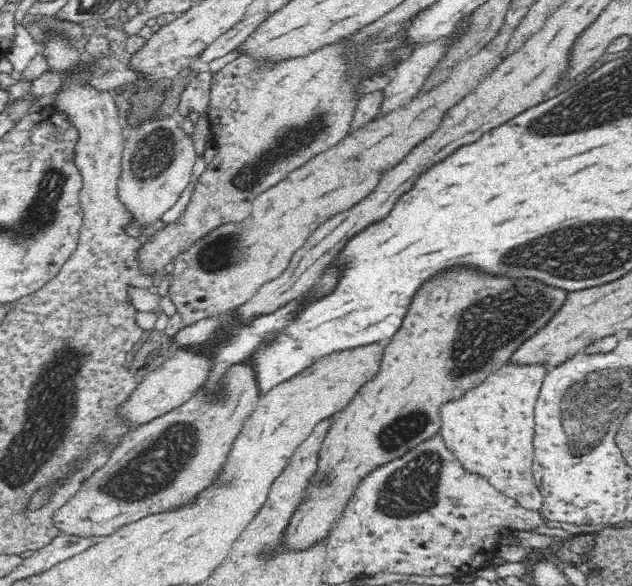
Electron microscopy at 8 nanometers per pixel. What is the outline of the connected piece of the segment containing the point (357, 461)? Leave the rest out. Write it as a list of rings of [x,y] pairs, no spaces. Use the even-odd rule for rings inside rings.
[[[464,264],[450,266],[434,274],[428,282],[420,284],[402,320],[402,328],[398,328],[390,344],[384,346],[378,372],[366,384],[362,384],[362,388],[354,394],[352,402],[336,416],[338,422],[334,422],[330,432],[326,434],[320,456],[322,458],[320,468],[322,474],[326,476],[322,476],[320,484],[310,488],[308,502],[302,504],[294,514],[294,520],[290,522],[290,528],[286,532],[288,544],[294,548],[305,549],[312,542],[320,541],[322,536],[328,538],[332,522],[340,518],[340,512],[346,500],[350,498],[352,490],[356,488],[358,480],[366,472],[370,472],[370,468],[376,468],[386,460],[391,461],[396,456],[402,456],[418,442],[430,438],[432,434],[437,434],[442,426],[442,420],[438,416],[440,406],[448,400],[462,396],[470,388],[476,388],[482,380],[486,380],[486,376],[490,376],[500,366],[504,366],[523,342],[550,322],[550,318],[564,306],[568,294],[569,291],[566,289],[554,288],[534,278],[498,276]],[[392,386],[406,386],[406,388],[398,396],[392,396]]]

